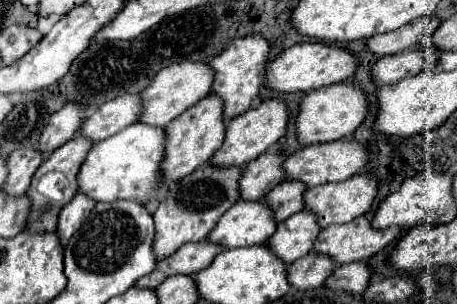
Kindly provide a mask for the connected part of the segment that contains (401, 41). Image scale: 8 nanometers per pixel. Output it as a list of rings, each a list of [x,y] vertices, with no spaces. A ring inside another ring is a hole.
[[[425,16],[425,18],[417,18],[413,20],[411,24],[407,26],[401,26],[393,32],[387,32],[387,34],[379,34],[379,36],[373,36],[365,42],[367,50],[375,56],[391,56],[391,54],[399,54],[399,52],[405,52],[409,48],[415,48],[415,40],[417,36],[421,34],[433,34],[433,30],[437,30],[441,22],[433,16]]]

